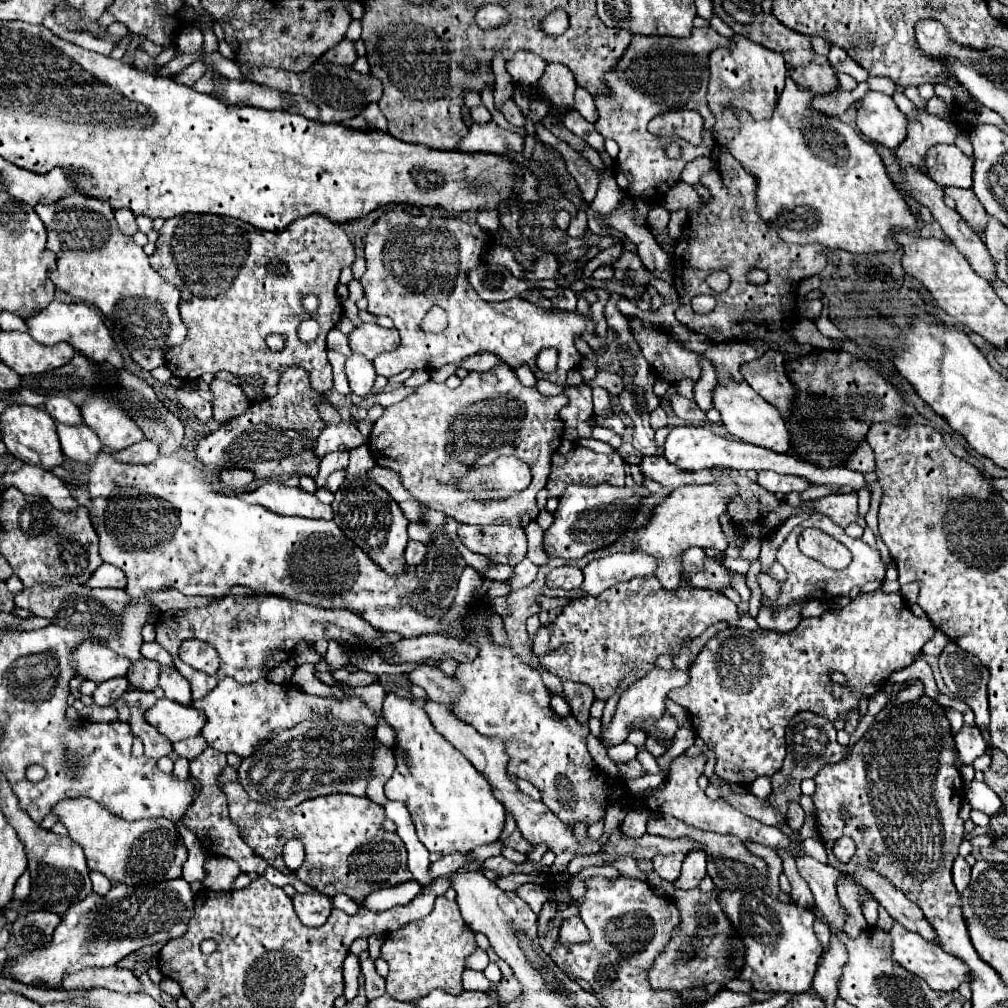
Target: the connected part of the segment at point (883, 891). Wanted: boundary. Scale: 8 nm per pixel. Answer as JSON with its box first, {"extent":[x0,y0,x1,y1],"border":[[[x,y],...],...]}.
{"extent":[853,868,935,942],"border":[[[859,868],[853,876],[855,882],[863,884],[871,894],[875,894],[875,900],[881,902],[881,906],[907,930],[917,932],[927,942],[935,942],[935,930],[931,930],[931,924],[909,898],[905,898],[903,892],[895,890],[895,886],[879,876],[873,868]]]}

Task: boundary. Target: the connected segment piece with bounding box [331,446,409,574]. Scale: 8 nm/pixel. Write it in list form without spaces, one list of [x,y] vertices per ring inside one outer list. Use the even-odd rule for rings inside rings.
[[[367,446],[351,450],[351,460],[347,466],[345,482],[335,492],[335,522],[347,538],[351,538],[363,552],[387,574],[405,574],[405,546],[407,546],[407,518],[395,504],[395,500],[377,484],[367,478],[367,470],[375,466],[375,460]]]

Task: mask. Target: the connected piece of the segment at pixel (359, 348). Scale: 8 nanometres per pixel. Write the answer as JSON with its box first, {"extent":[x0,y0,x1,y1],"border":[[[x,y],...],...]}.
{"extent":[349,324,399,360],"border":[[[363,324],[351,332],[349,346],[367,360],[375,360],[375,356],[381,352],[389,352],[399,346],[399,332],[381,328],[377,324]]]}

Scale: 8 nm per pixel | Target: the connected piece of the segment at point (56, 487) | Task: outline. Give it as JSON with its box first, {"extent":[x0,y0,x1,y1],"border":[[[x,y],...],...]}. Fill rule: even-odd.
{"extent":[3,466,79,510],"border":[[[23,466],[21,470],[9,474],[5,472],[3,476],[3,488],[15,486],[23,494],[35,494],[41,498],[47,498],[55,508],[59,510],[75,510],[79,502],[67,488],[63,480],[59,480],[53,472],[47,472],[37,466]]]}

